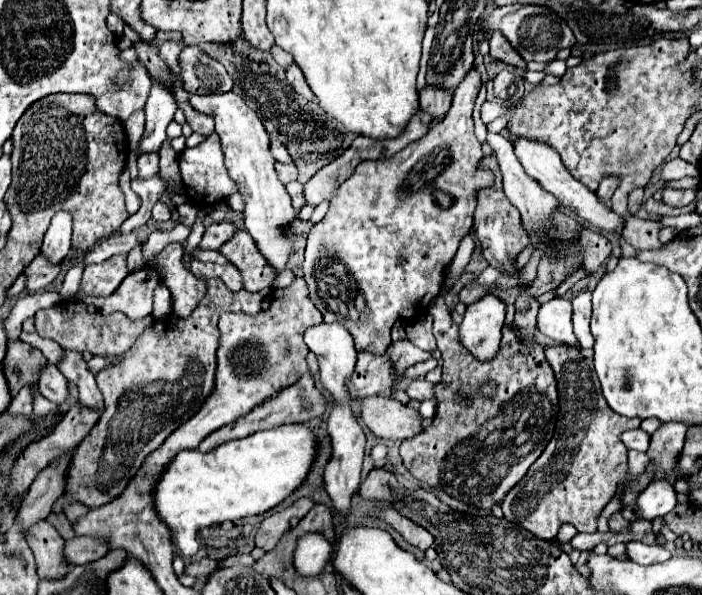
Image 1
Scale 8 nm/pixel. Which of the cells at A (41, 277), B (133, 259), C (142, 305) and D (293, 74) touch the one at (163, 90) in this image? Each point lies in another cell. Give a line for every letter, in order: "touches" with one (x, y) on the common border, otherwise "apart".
A: apart
B: apart
C: apart
D: apart

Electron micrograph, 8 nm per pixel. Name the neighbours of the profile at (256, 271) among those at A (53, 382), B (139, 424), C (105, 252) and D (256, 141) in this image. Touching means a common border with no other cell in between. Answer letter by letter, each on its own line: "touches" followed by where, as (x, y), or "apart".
A: apart
B: touches (252, 291)
C: apart
D: touches (260, 251)

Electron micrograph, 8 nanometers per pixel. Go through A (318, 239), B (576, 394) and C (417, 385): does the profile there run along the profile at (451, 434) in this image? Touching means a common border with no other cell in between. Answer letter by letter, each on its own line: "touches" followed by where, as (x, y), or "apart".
A: touches (432, 302)
B: touches (554, 426)
C: touches (433, 392)

